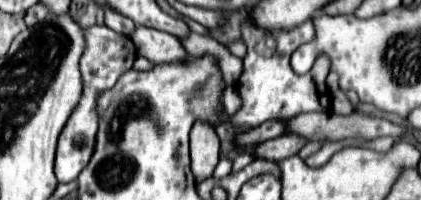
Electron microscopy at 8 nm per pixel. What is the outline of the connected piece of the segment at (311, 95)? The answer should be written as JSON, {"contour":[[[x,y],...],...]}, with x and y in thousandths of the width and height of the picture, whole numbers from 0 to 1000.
{"contour":[[[722,110],[698,150],[618,150],[608,130],[575,120],[575,200],[589,230],[589,270],[580,290],[580,360],[565,400],[575,540],[551,590],[561,640],[584,650],[584,640],[608,640],[632,600],[684,600],[708,580],[713,560],[784,550],[784,480],[770,410],[784,320],[779,290],[755,280],[741,350],[717,380],[703,370],[689,330],[694,260],[722,210],[736,210],[741,190],[746,190],[741,110]]]}

